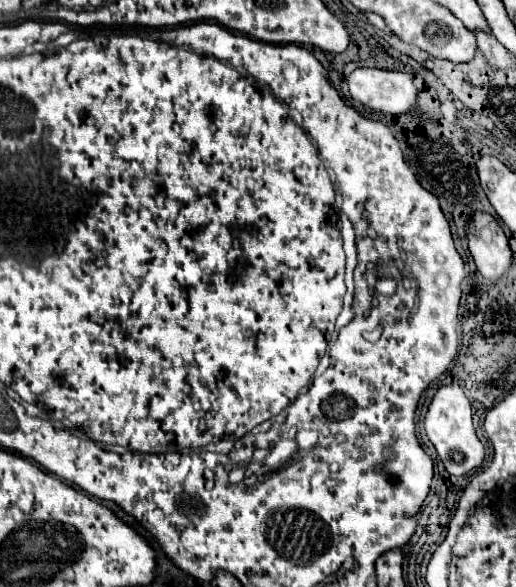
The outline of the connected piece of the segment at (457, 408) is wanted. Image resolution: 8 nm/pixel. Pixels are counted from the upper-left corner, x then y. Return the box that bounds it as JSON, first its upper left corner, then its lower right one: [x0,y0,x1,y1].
[424,382,484,476]

